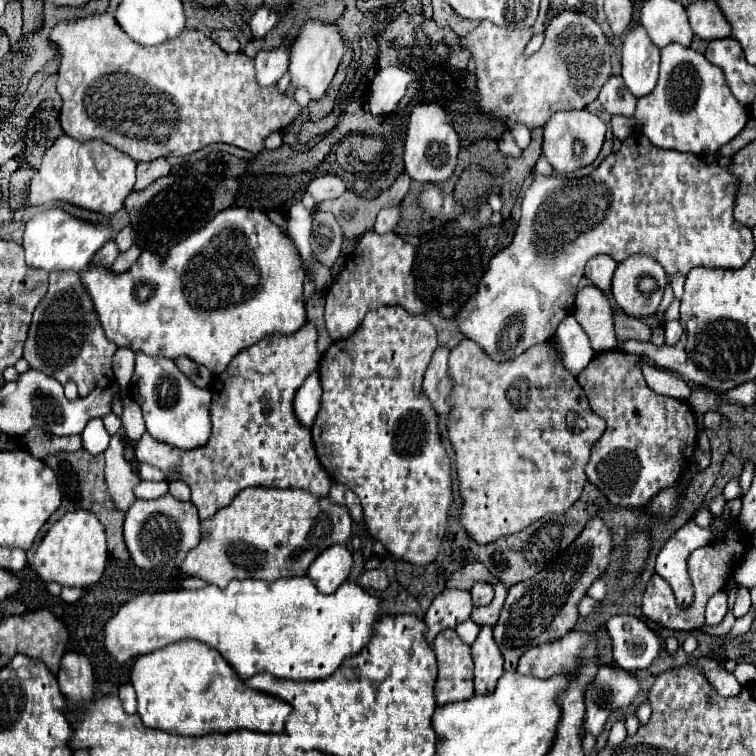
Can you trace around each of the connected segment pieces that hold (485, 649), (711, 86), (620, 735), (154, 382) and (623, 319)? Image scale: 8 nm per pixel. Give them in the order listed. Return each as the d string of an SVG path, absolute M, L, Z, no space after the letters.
M481 627L475 643L471 645L471 655L475 663L475 693L489 693L505 673L501 649L493 639L493 627Z
M671 43L661 49L661 73L655 89L637 99L635 125L661 149L675 149L695 155L717 153L747 123L749 111L731 93L721 67L715 67L691 47Z
M617 721L613 727L611 727L611 733L609 733L609 739L607 739L607 747L615 747L615 745L619 745L623 739L627 737L627 733L625 733L625 721Z
M135 353L135 373L129 385L131 397L141 405L147 431L173 447L195 449L211 437L211 393L187 379L167 357Z
M615 315L615 333L617 333L617 339L637 339L637 341L649 343L653 329L643 321L639 321L637 317Z

